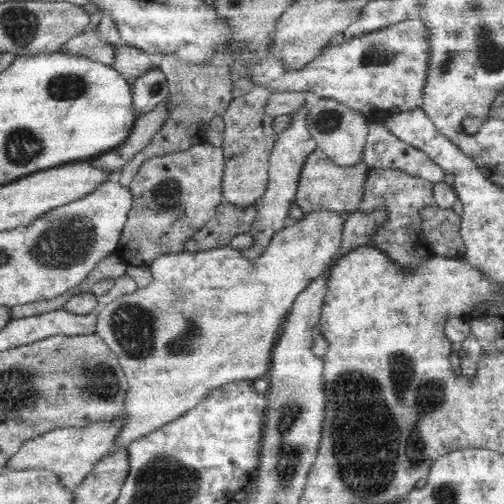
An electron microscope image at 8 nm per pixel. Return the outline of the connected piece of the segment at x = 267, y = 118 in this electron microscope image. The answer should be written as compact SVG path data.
M254 85L250 91L230 101L223 116L224 138L221 147L225 158L225 171L222 179L223 203L236 207L258 204L269 183L269 158L275 145L277 134L272 131L276 116L266 114L265 106L272 91Z

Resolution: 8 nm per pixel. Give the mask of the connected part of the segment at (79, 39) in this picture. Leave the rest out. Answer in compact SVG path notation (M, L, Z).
M103 15L95 30L84 31L71 38L58 51L112 65L115 61L114 46L121 43L120 33L113 20L108 15Z

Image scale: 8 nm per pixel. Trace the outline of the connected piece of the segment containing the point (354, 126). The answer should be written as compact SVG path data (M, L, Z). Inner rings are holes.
M320 100L311 109L307 109L306 123L310 134L316 141L317 148L324 151L334 164L342 168L356 166L358 162L363 162L363 152L367 142L369 123L367 115L354 110L334 100Z

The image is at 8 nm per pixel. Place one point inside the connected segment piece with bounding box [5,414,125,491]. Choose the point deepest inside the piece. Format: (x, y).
(70, 453)

